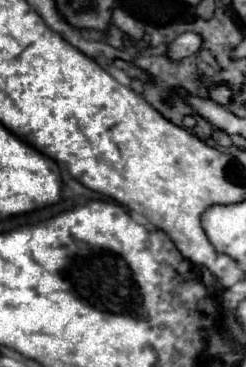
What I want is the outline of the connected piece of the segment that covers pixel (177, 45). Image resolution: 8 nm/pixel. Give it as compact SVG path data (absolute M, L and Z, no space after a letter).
M184 32L180 34L172 44L170 44L170 50L168 50L168 56L174 58L174 60L180 60L180 58L186 58L186 56L192 56L200 50L202 46L202 36L196 34L196 32Z

